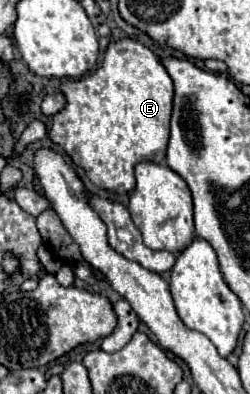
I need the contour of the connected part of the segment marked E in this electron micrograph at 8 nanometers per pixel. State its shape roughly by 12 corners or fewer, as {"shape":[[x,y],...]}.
{"shape":[[134,39],[62,83],[50,137],[88,179],[162,163],[174,85]]}

